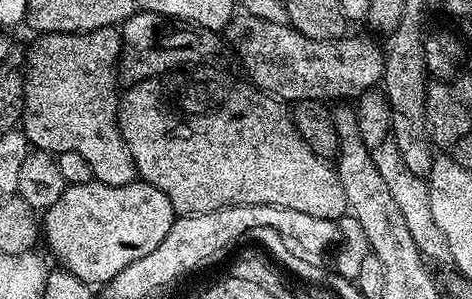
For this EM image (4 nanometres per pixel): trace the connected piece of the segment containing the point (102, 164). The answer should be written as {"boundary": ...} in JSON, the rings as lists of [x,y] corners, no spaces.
{"boundary":[[[102,27],[97,31],[80,33],[41,34],[36,44],[26,51],[24,77],[24,105],[22,130],[29,144],[37,152],[59,156],[78,153],[86,157],[92,178],[108,187],[125,187],[137,178],[128,150],[120,136],[116,120],[118,102],[118,64],[120,62],[120,32],[116,27]]]}

